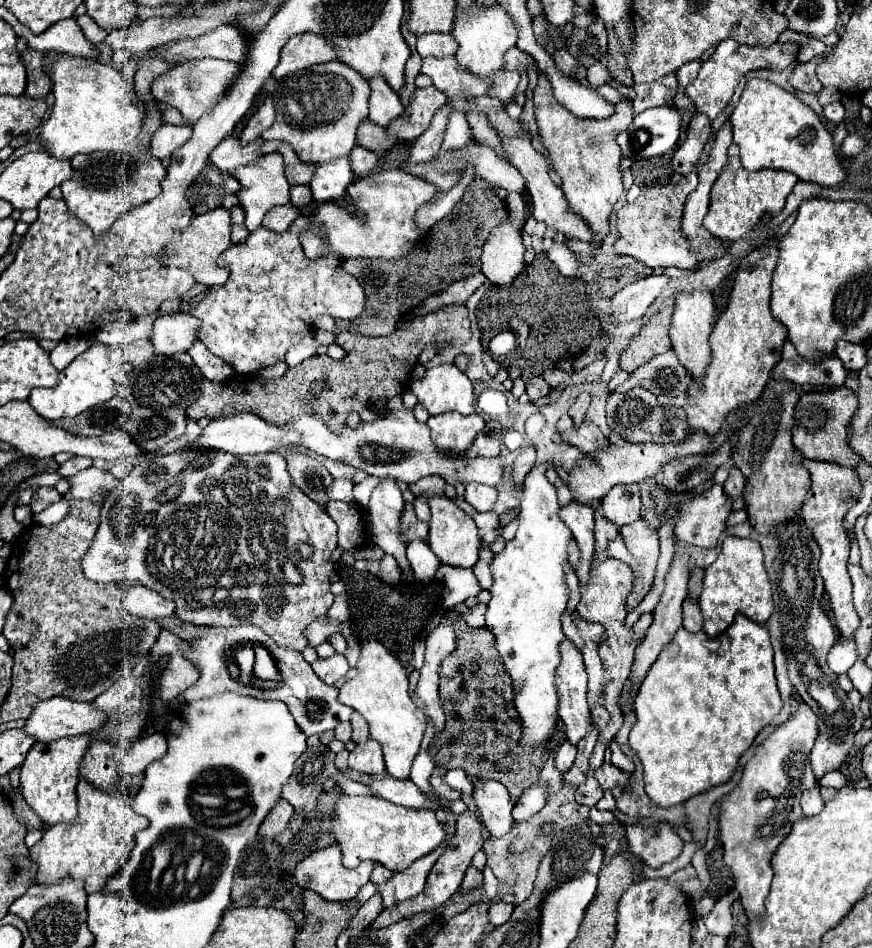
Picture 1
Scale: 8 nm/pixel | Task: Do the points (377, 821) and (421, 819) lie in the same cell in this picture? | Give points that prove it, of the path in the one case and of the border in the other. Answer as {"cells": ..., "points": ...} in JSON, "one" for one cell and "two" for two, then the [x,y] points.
{"cells":"one","points":[[398,817]]}

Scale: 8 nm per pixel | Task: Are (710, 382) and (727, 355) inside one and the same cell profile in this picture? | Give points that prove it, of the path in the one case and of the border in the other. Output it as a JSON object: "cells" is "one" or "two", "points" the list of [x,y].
{"cells":"one","points":[[717,369]]}

